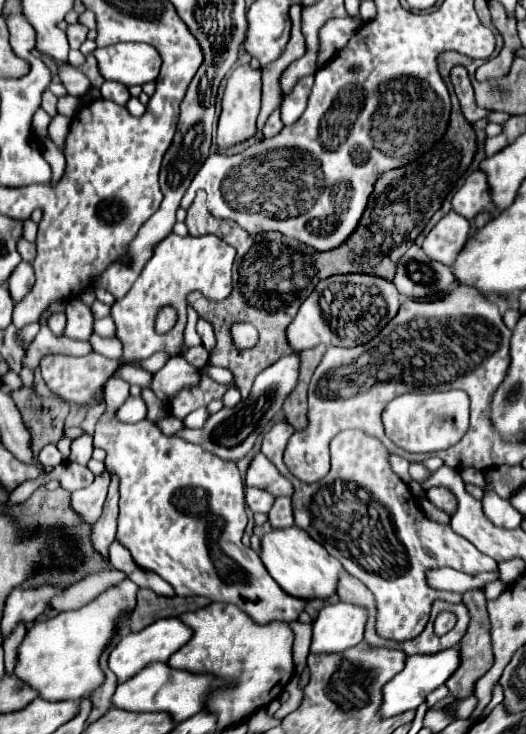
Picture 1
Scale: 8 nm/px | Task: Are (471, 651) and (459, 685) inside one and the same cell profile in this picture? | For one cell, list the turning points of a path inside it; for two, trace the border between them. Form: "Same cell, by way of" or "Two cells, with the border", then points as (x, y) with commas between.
Same cell, by way of (470, 670)

